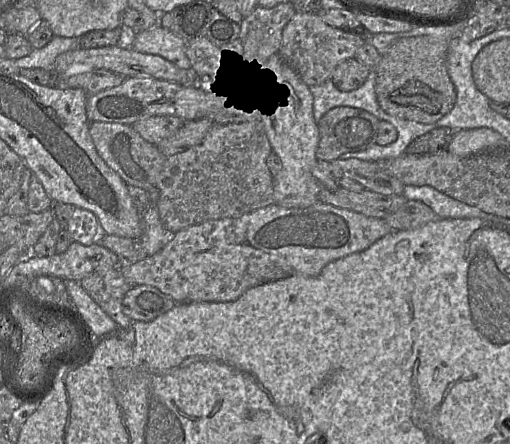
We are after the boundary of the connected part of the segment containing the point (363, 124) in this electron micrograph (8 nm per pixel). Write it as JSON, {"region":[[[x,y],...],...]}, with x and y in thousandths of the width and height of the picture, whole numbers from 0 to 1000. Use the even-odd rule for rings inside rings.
{"region":[[[655,241],[622,275],[624,360],[651,363],[671,347],[712,340],[735,324],[745,270],[706,243]]]}

